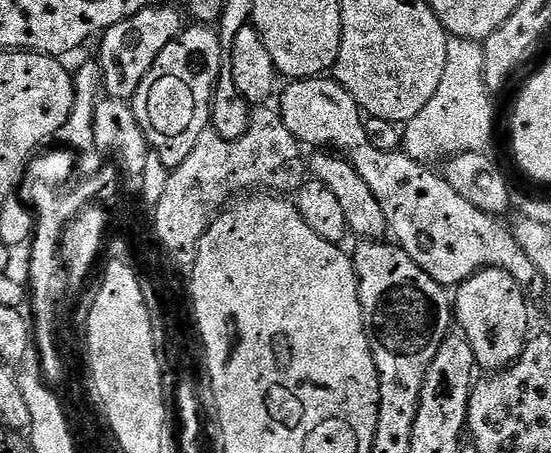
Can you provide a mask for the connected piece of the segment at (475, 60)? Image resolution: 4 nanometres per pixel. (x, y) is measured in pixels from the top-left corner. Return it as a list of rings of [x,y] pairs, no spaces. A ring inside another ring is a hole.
[[[450,38],[447,45],[447,65],[443,69],[443,81],[439,81],[439,89],[435,89],[435,97],[419,109],[419,113],[410,123],[404,124],[404,154],[417,160],[418,163],[432,164],[432,159],[444,161],[455,155],[468,151],[485,151],[489,138],[493,135],[493,99],[484,77],[484,49],[475,39]]]

